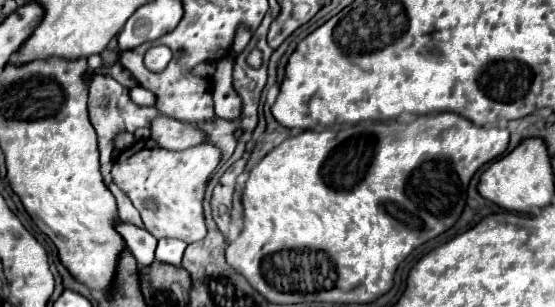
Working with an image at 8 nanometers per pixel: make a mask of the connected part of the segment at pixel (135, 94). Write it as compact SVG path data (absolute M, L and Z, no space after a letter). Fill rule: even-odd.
M142 86L132 88L132 90L130 90L130 96L132 96L132 100L134 100L136 104L140 104L140 106L154 106L154 104L156 104L156 94L152 94L150 90L146 90L146 88L142 88Z

